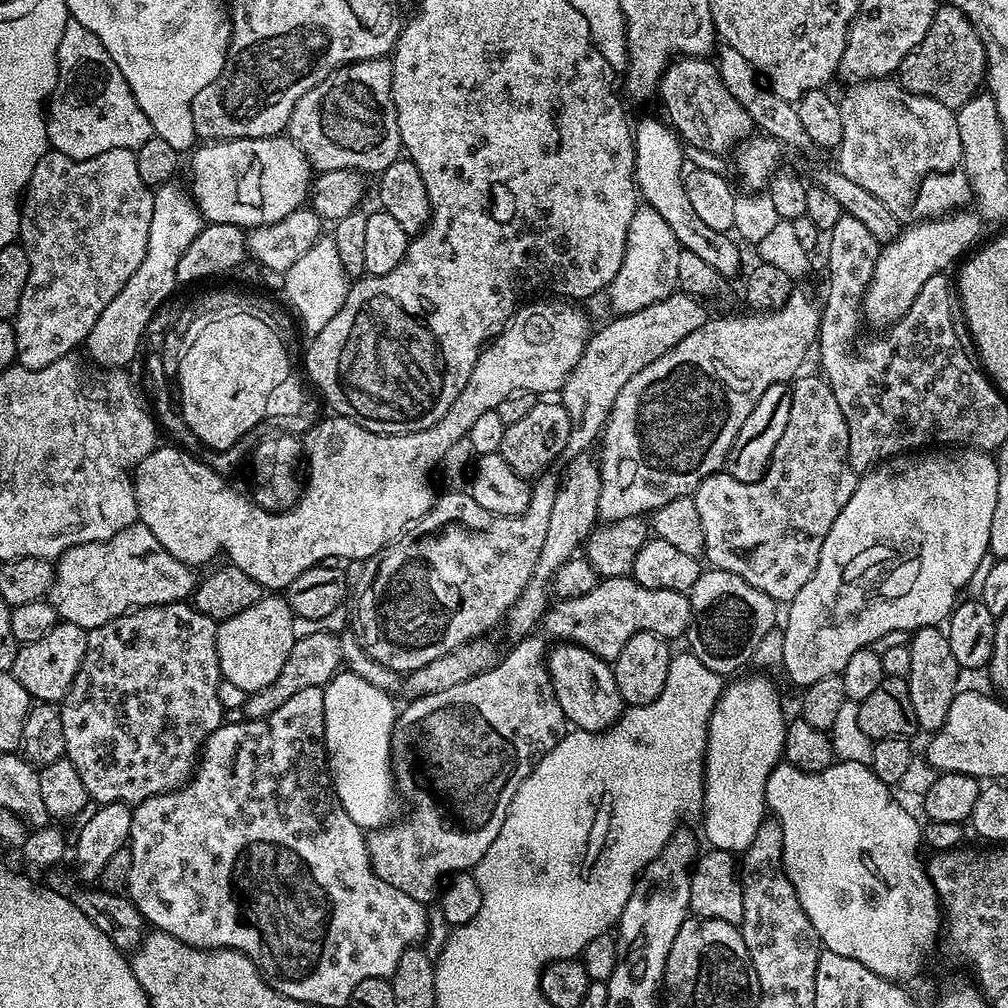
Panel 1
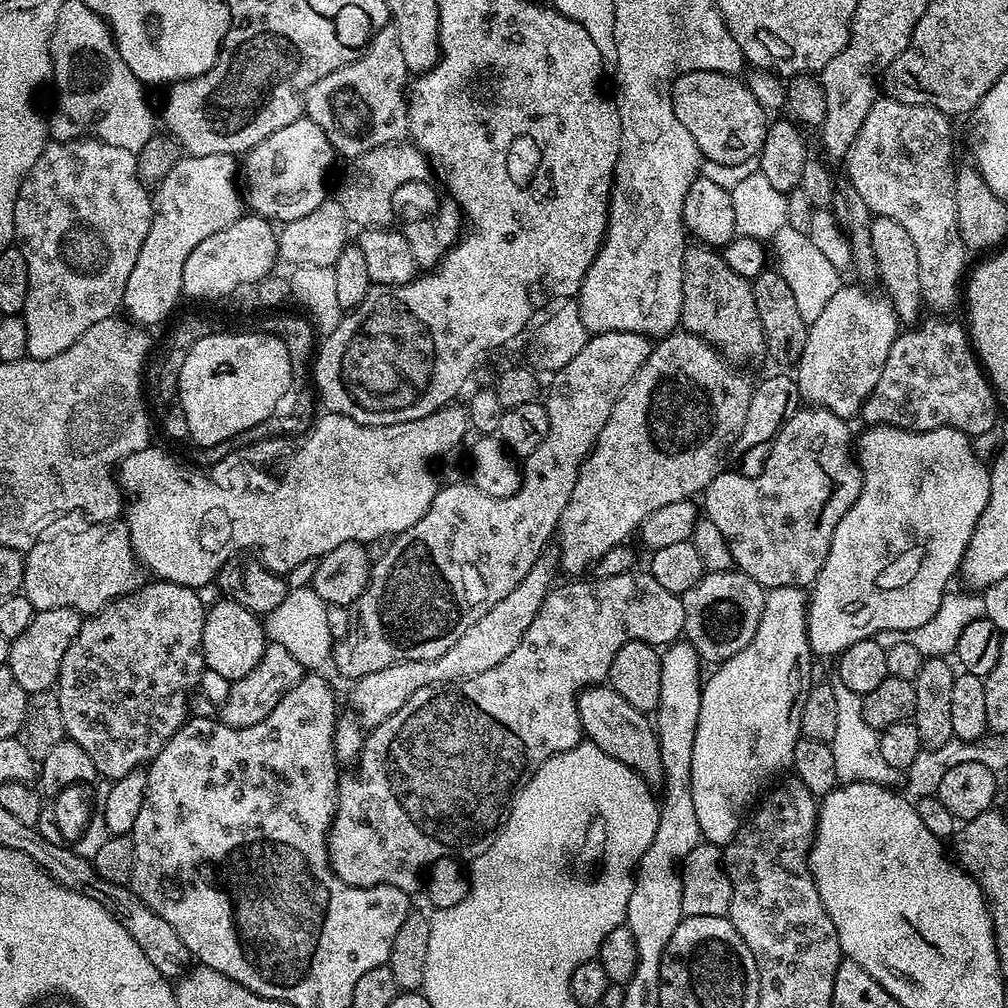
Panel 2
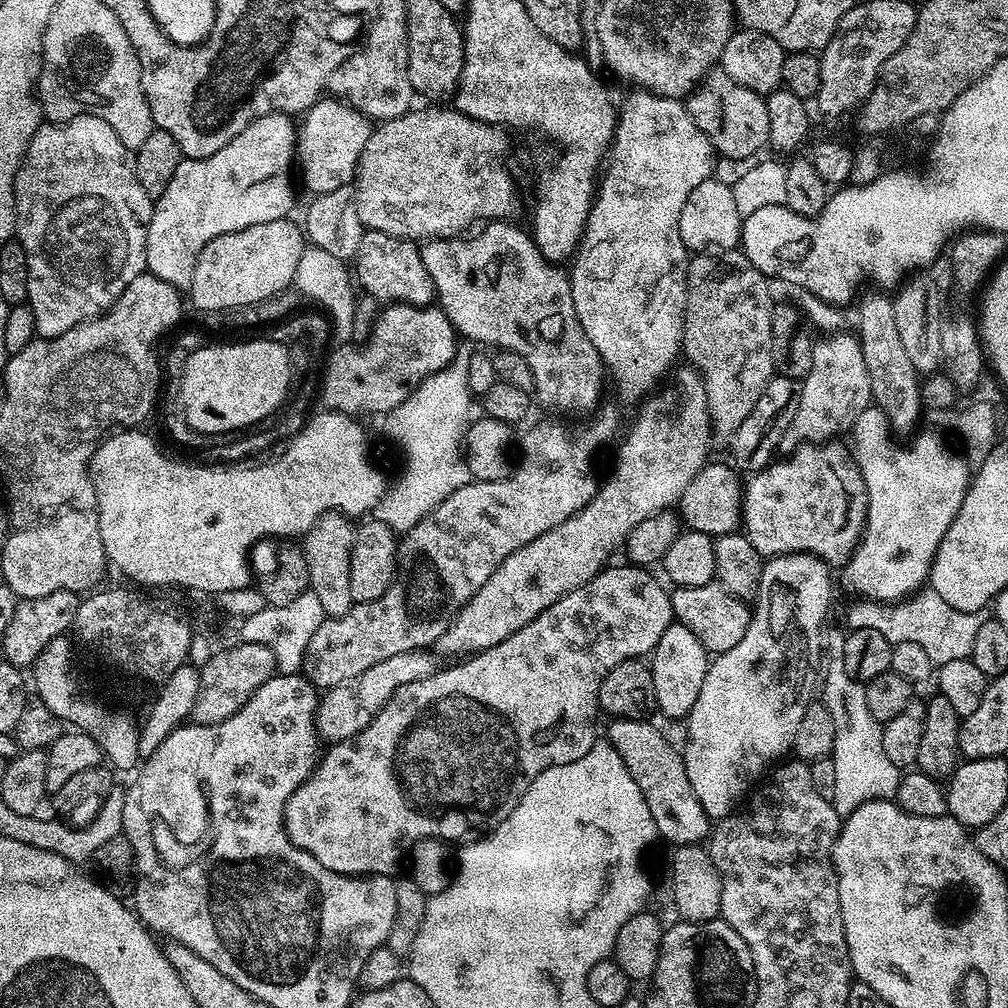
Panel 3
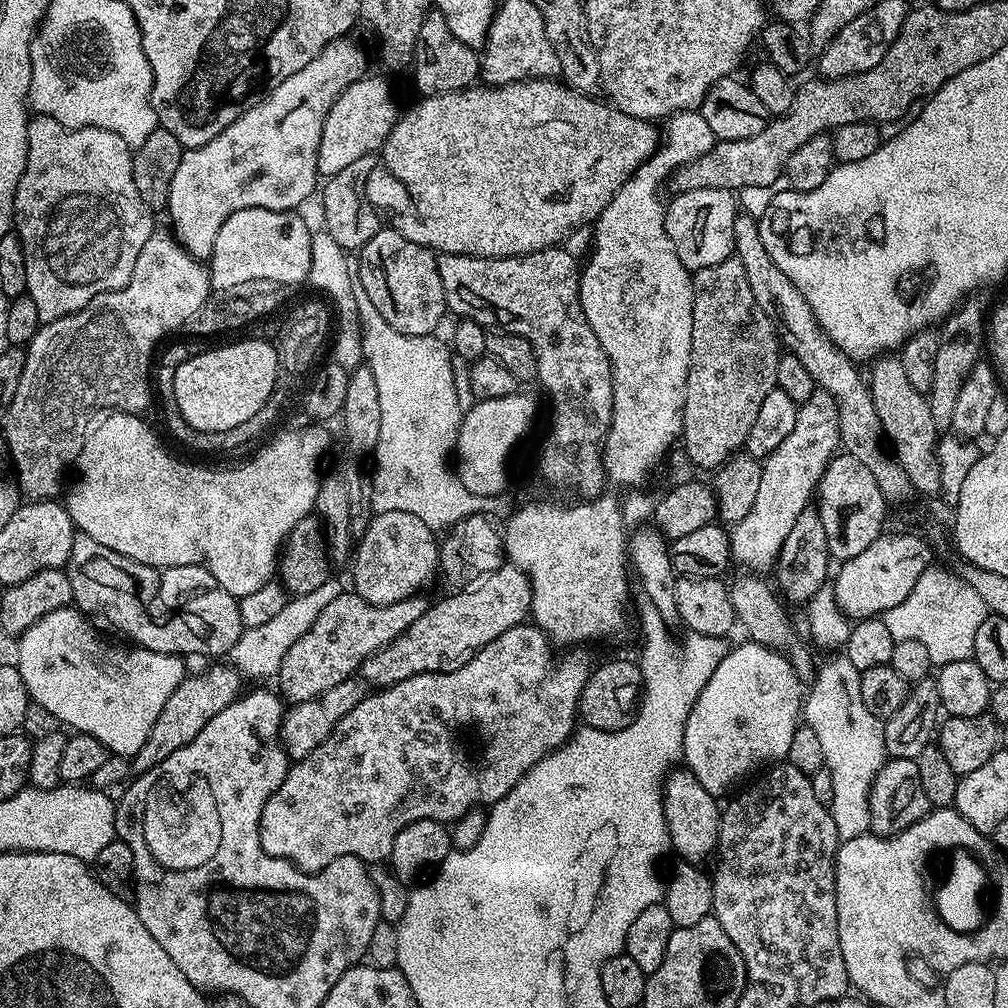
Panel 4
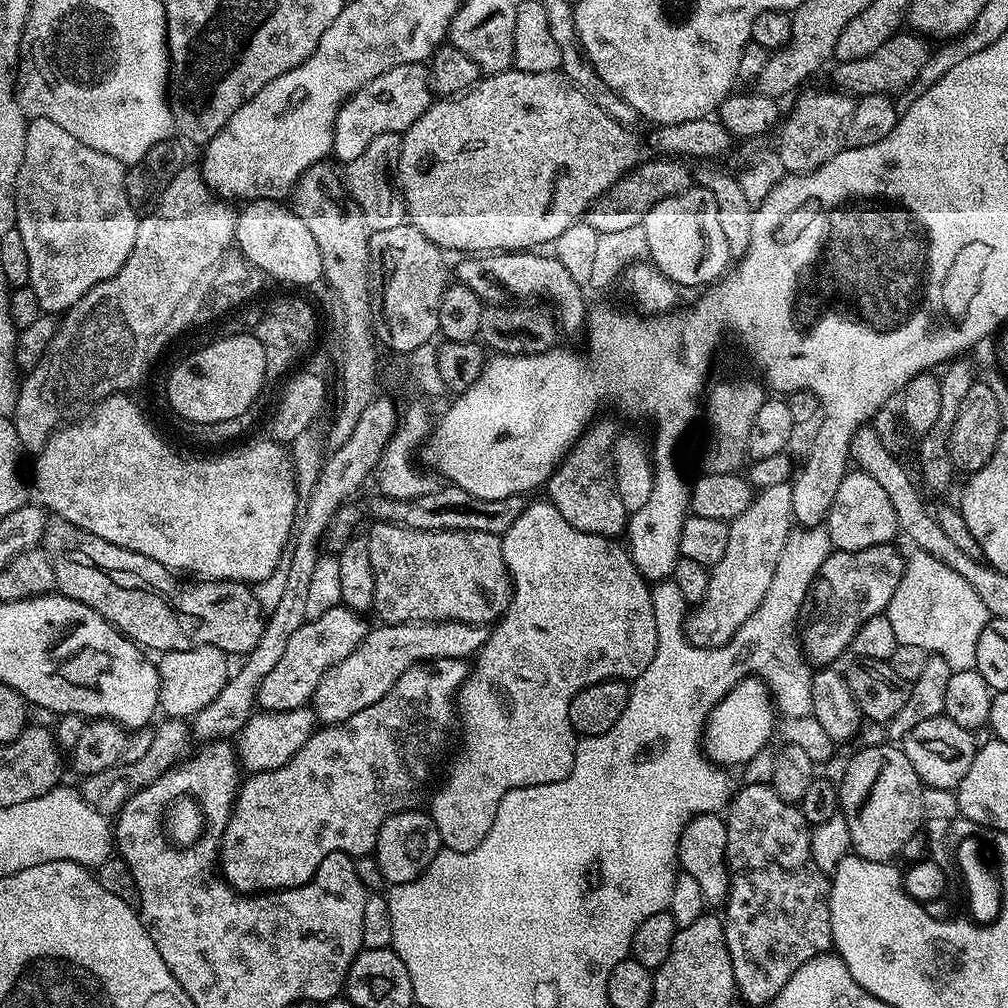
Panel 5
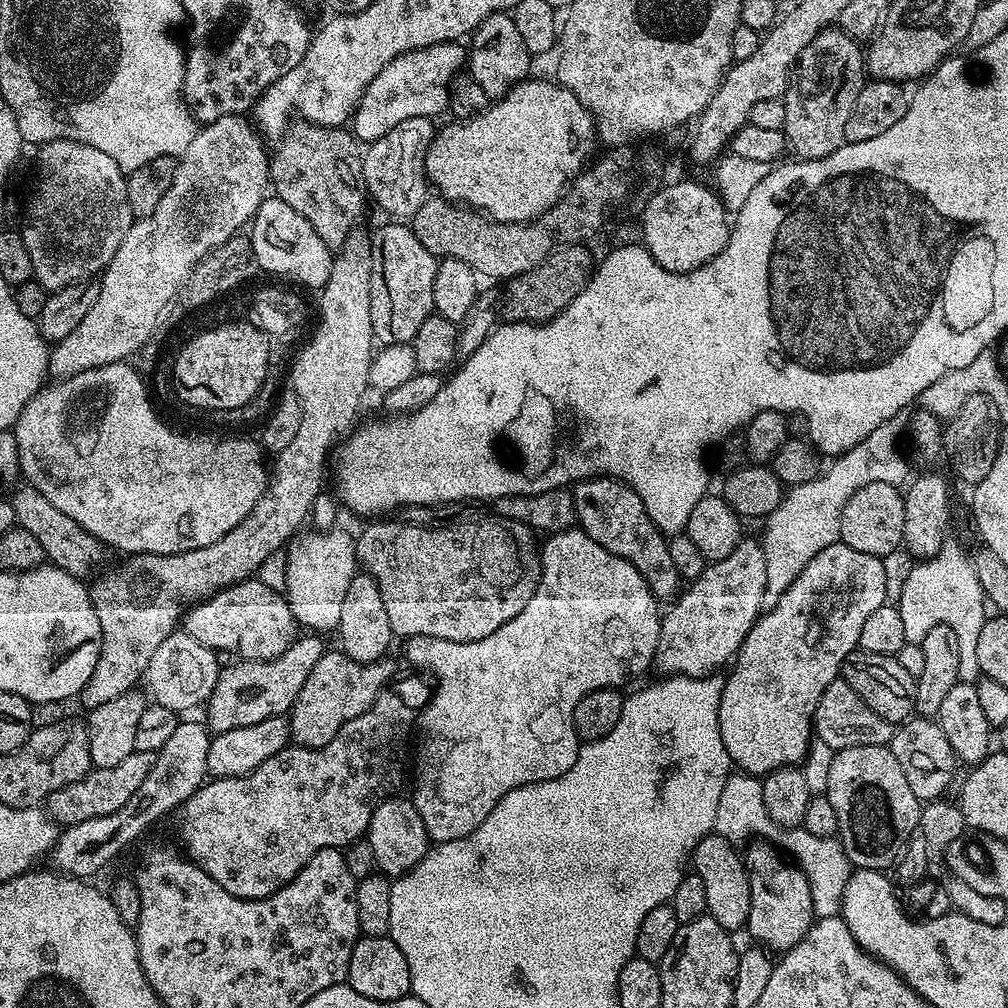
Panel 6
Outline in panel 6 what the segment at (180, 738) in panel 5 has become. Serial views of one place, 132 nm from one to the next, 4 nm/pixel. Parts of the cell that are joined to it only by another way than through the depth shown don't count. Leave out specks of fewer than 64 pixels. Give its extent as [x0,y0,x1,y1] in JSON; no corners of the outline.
[46,751,154,826]

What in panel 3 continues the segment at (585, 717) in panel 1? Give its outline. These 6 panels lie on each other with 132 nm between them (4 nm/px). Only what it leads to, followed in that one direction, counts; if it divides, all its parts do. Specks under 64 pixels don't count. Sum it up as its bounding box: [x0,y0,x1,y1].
[607,718,710,846]

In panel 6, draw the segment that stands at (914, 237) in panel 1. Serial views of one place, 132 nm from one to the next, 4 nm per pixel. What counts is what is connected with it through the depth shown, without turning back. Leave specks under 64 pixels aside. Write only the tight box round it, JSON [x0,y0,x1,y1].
[655,539,766,676]

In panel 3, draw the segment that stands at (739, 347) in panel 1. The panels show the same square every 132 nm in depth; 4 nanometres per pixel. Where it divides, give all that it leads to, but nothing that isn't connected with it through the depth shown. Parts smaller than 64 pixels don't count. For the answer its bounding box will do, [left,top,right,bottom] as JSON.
[435,367,714,658]

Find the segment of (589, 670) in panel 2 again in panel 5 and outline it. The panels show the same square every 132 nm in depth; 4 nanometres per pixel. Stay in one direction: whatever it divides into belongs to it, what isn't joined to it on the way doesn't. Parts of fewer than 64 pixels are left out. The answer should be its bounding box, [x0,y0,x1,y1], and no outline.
[218,660,468,894]

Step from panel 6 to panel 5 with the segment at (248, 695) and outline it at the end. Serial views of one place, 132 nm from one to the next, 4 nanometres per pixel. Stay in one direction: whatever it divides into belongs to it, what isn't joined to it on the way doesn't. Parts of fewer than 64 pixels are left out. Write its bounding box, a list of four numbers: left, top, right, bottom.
[257,606,370,712]

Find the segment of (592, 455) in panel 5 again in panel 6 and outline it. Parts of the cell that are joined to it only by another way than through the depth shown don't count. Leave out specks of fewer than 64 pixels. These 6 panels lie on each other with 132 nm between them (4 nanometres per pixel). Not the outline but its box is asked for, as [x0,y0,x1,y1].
[571,476,682,601]

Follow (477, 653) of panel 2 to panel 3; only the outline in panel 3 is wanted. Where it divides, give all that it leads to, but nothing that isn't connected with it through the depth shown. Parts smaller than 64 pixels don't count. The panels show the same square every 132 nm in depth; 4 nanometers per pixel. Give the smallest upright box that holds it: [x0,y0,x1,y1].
[316,650,438,746]

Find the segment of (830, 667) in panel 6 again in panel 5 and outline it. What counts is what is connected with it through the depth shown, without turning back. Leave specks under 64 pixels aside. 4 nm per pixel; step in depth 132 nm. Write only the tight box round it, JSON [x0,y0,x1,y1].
[802,543,906,666]

